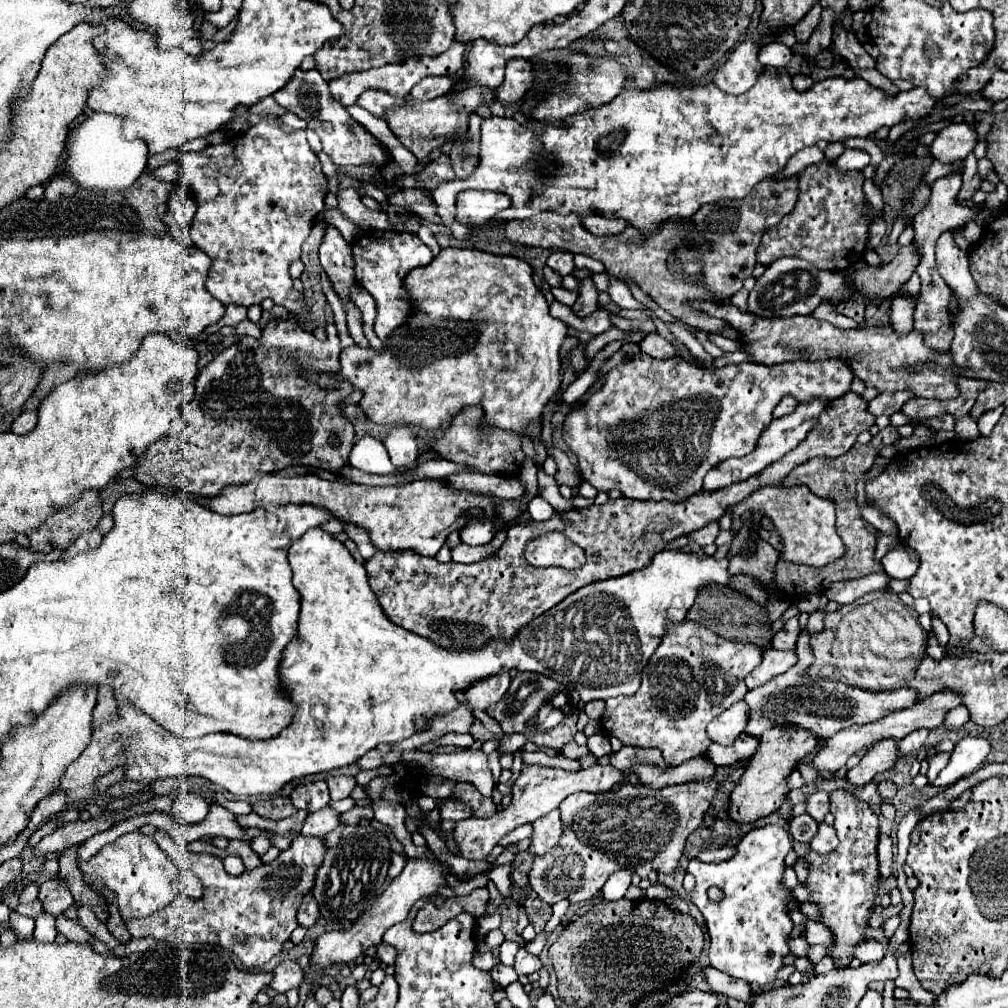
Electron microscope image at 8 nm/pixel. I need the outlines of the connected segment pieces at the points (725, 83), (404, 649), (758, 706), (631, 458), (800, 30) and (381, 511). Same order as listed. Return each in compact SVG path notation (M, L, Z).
M745 40L739 48L735 48L727 62L715 72L715 86L719 86L727 94L743 94L747 92L763 72L763 66L757 60L759 46L751 40Z
M321 528L307 530L289 548L289 564L293 568L293 586L301 596L299 632L285 648L281 662L283 686L297 704L297 716L293 718L291 726L269 740L245 740L221 732L199 740L181 740L133 708L129 702L119 700L119 718L95 728L89 748L67 768L65 776L61 778L59 790L69 794L69 804L85 804L87 800L97 798L99 794L93 786L95 780L115 766L125 768L125 780L143 784L161 778L201 776L237 796L277 794L291 780L349 766L377 744L395 744L417 732L425 732L431 718L445 716L459 706L455 696L457 692L465 692L469 686L473 686L473 682L485 680L499 672L509 672L511 668L519 672L545 674L563 686L575 686L583 702L607 700L611 696L633 696L641 684L641 670L661 644L665 630L687 618L699 590L711 584L731 586L727 556L715 560L713 556L699 558L697 554L683 552L681 548L663 550L651 560L647 568L623 574L621 578L593 582L569 594L569 598L561 600L557 606L517 630L515 638L509 642L495 638L479 650L451 650L393 624L383 614L383 608L367 582L365 564L357 562L341 542Z
M802 613L799 616L799 623L803 634L797 644L797 654L799 660L793 668L789 668L785 674L765 682L763 686L757 686L757 690L749 690L745 694L745 704L749 706L749 722L745 726L745 734L761 738L765 730L773 726L799 726L805 728L813 734L821 734L825 738L831 738L843 728L849 728L851 724L867 724L875 722L877 718L883 718L885 714L891 714L895 710L913 706L919 702L917 694L913 694L911 688L899 688L891 692L865 692L857 690L853 686L847 686L843 682L833 682L833 680L809 680L803 678L803 668L809 667L813 661L813 652L809 645L810 636L805 632L808 624L809 614Z
M637 354L631 360L625 360L623 364L615 366L605 374L605 382L601 388L589 396L589 400L579 408L573 410L565 422L563 422L563 440L567 442L569 450L577 456L579 460L579 470L583 474L583 480L587 480L591 486L597 490L621 490L623 496L627 498L637 498L637 500L669 500L669 502L681 502L687 500L689 496L697 494L701 490L705 474L717 466L719 462L733 458L733 456L745 456L753 452L753 446L757 444L757 438L761 436L761 430L769 426L771 422L771 412L775 406L781 402L783 396L793 396L797 402L809 402L809 398L825 398L827 402L841 398L841 394L849 392L849 386L853 382L853 372L845 360L819 360L819 362L809 362L809 360L795 360L795 362L785 362L785 364L775 364L775 366L761 366L755 362L743 362L743 364L729 364L723 368L697 368L689 364L687 360L673 356L667 360L657 360L647 354Z
M817 2L808 14L794 26L797 42L804 43L807 41L817 27L822 11L822 6Z
M292 467L289 473L279 473L270 475L269 478L253 478L253 482L245 482L245 486L229 486L229 490L221 490L221 496L217 498L205 498L205 500L199 500L201 506L213 510L213 512L219 512L219 514L241 514L241 512L253 512L257 506L267 506L267 504L275 504L275 506L283 506L283 504L313 504L313 506L321 506L325 512L329 512L335 520L339 520L341 524L357 524L361 528L365 528L365 532L369 534L371 542L377 546L377 550L381 552L387 552L387 550L413 550L417 552L419 556L435 556L441 546L445 544L445 538L453 532L453 530L459 530L463 524L465 524L465 518L461 516L461 512L469 510L469 508L483 508L487 516L495 516L495 510L493 510L493 504L491 504L491 496L485 496L485 494L471 494L471 492L465 492L465 490L451 490L445 486L443 480L423 480L423 482L413 482L413 484L403 484L403 486L363 486L363 484L339 484L339 482L327 482L327 480L321 480L316 475L298 475L296 468Z

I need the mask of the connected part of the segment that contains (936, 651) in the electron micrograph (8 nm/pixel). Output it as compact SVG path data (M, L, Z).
M929 634L929 646L927 646L927 654L933 660L943 660L945 658L945 648L941 648L935 640L935 634Z

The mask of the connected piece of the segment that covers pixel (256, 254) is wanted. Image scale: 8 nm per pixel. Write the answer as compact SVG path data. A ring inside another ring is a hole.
M263 116L261 122L257 122L255 126L249 128L249 132L245 134L239 134L239 136L233 136L231 140L223 144L217 144L217 146L207 146L203 152L197 152L197 154L183 154L181 156L181 162L183 162L183 182L191 188L195 200L197 200L197 212L195 212L195 218L189 226L189 232L191 232L191 240L193 244L203 250L211 260L211 268L209 268L209 274L207 274L207 282L205 282L205 288L211 292L211 296L215 296L219 302L223 302L225 306L227 304L239 304L239 306L253 306L253 304L261 304L265 298L271 298L275 304L287 308L291 314L295 314L299 318L299 324L307 322L309 316L311 316L311 306L305 302L305 296L301 292L297 292L293 288L293 280L289 276L289 264L293 260L299 258L301 254L301 244L305 242L305 238L309 236L311 232L311 222L313 218L323 210L323 198L327 194L327 178L325 174L321 172L321 164L319 164L319 158L315 156L315 152L309 148L309 142L307 142L307 136L305 136L305 130L289 130L289 132L281 132L281 122L279 118L275 116Z

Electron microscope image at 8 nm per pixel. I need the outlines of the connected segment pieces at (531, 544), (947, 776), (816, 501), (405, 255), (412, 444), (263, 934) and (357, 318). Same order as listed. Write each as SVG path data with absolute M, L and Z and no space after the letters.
M549 532L527 542L527 562L537 568L579 568L585 562L585 554L561 532Z
M967 736L953 748L953 756L949 764L939 772L939 776L931 782L931 786L949 786L955 784L957 780L973 774L985 758L991 752L991 742L981 738L981 736Z
M765 486L749 494L743 502L731 506L727 514L743 516L743 512L753 514L757 510L763 512L763 516L769 516L777 526L779 534L783 536L785 540L783 554L781 554L783 560L821 568L845 554L845 544L835 530L835 502L829 498L815 496L807 486L791 486L791 488Z
M375 232L373 238L369 234L361 236L361 240L353 242L353 260L355 260L355 280L375 298L377 318L375 318L375 334L381 338L385 346L389 346L389 338L393 330L407 322L407 316L413 312L413 302L403 286L405 274L411 268L425 266L433 260L431 250L415 236L403 232Z
M391 428L383 438L383 446L387 448L389 458L397 470L415 468L419 448L411 428Z
M299 836L271 864L263 864L251 872L243 872L241 876L229 876L223 862L213 854L205 854L205 872L197 872L195 868L203 854L191 854L189 868L203 880L203 898L191 900L185 894L176 896L167 908L187 908L183 910L187 916L151 914L145 920L125 922L127 930L133 938L153 936L174 945L217 944L231 950L245 968L259 968L281 952L283 942L289 940L291 932L297 928L297 910L305 892L309 892L315 884L315 874L325 858L325 848L325 838Z
M353 302L345 304L345 312L347 312L347 330L351 334L351 338L355 340L357 346L369 346L365 334L363 334L363 324L361 324L361 312L357 310L357 306Z

